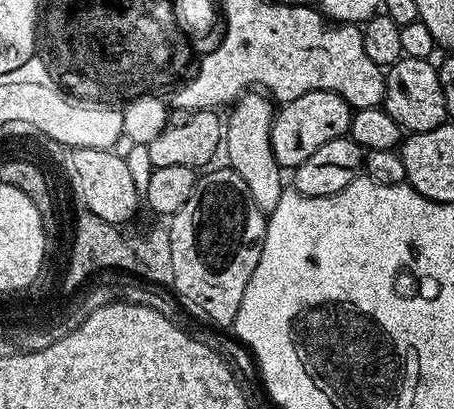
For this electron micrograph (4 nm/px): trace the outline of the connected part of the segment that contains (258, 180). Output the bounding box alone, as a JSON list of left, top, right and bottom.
[223,90,285,213]

